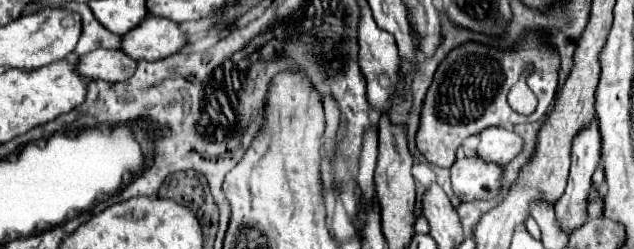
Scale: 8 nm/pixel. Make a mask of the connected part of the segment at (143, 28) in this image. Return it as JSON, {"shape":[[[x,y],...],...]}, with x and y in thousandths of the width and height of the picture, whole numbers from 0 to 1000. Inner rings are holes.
{"shape":[[[235,64],[213,120],[194,145],[191,201],[197,201],[213,241],[257,241],[279,217],[292,177],[295,137],[282,120],[279,88]]]}

